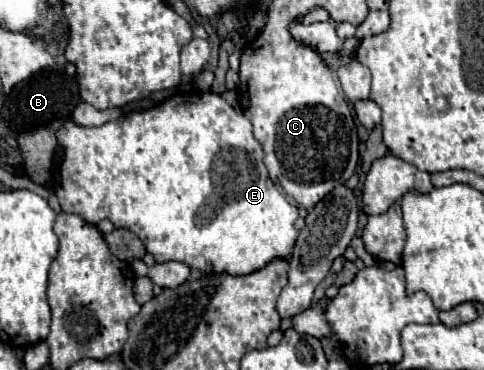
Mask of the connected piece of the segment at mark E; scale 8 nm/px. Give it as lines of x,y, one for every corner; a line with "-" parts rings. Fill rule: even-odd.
177,93
171,99
167,99
165,103
151,107
147,111
137,111
137,113
129,113
123,115
119,119
107,121
101,127
83,127
77,125
71,117
65,119
63,127
57,131
57,143
63,147
65,151
65,159
61,163
61,179
59,185
55,189
59,203
63,207
63,211
67,213
77,213
83,219
87,219
89,223
97,225
103,219
109,219
117,229
129,229
131,233
135,233
147,253
151,253
155,257
157,263
165,263
165,261
179,261
185,263
189,269
199,269
201,273
229,273
229,275
247,275
253,273
261,267
265,267
267,263
271,263
273,259
285,259
291,261
291,253
297,241
299,231
295,229
295,221
299,217
299,209
295,205
291,205
275,187
275,183
269,179
267,169
263,165
263,149
259,145
259,141
253,137
251,131
251,121
245,115
239,115
233,111
233,107
217,93

